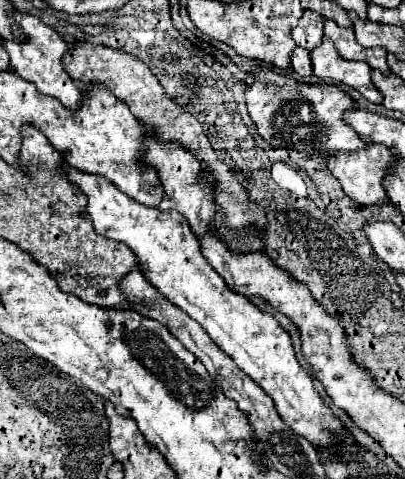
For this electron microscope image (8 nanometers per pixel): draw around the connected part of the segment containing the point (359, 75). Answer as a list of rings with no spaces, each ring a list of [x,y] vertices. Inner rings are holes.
[[[322,37],[322,43],[310,51],[312,71],[316,77],[334,83],[346,83],[360,91],[368,101],[380,103],[382,95],[370,81],[370,65],[364,61],[348,61],[336,53],[332,41]]]

